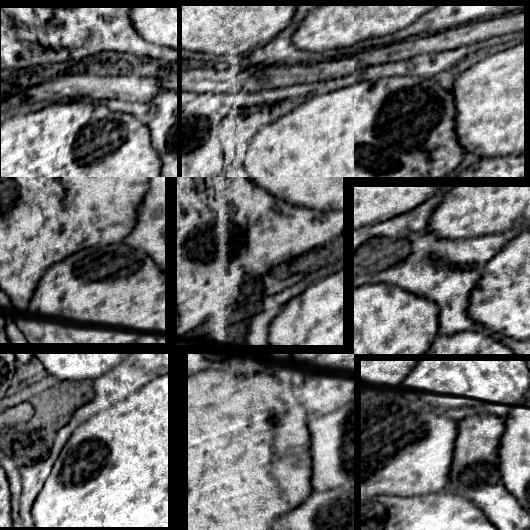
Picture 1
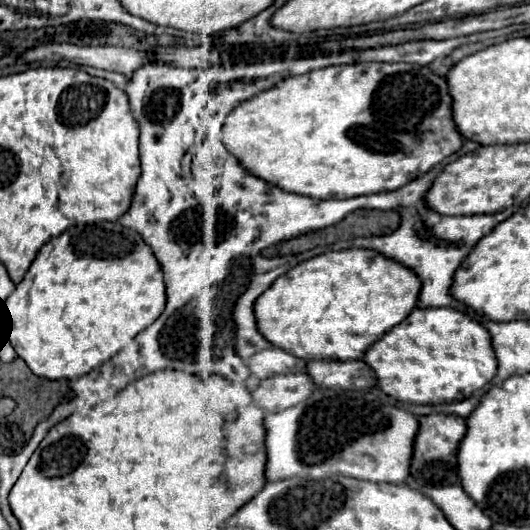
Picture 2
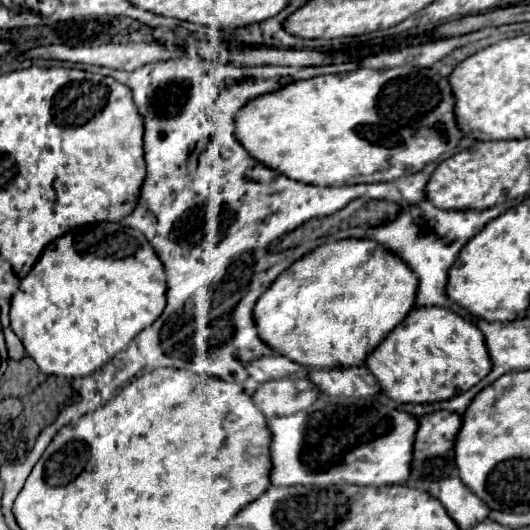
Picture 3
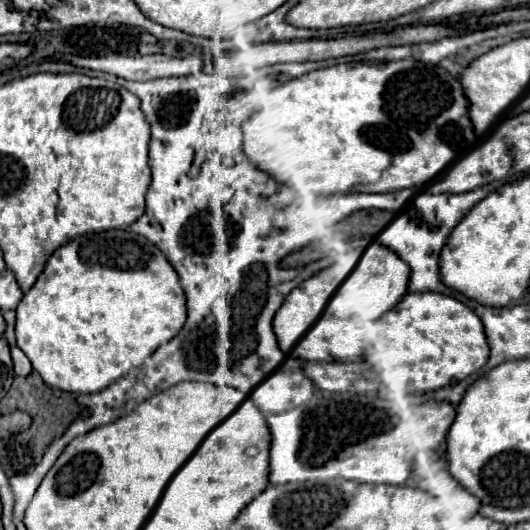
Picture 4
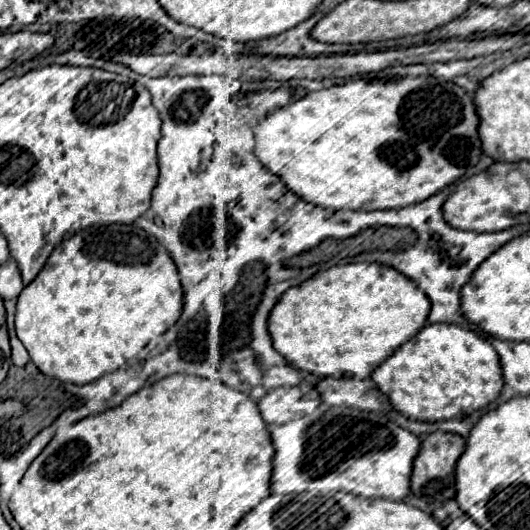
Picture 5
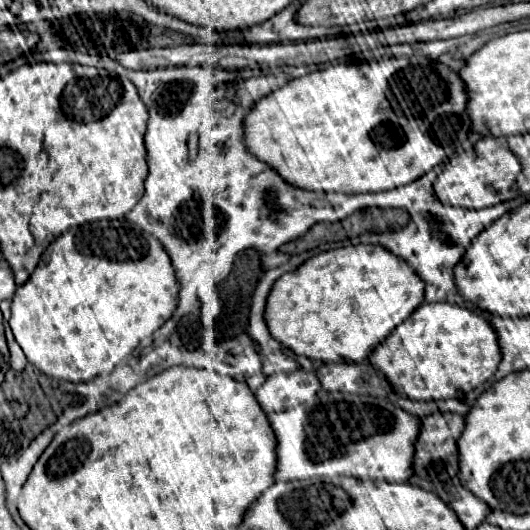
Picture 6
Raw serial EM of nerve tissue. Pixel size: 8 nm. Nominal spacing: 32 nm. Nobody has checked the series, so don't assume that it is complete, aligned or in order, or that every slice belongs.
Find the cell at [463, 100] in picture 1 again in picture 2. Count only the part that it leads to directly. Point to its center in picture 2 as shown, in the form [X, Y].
[515, 92]

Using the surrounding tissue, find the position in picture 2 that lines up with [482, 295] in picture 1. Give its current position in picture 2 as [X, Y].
[465, 275]

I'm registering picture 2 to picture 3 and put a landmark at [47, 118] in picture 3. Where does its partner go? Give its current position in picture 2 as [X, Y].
[53, 116]

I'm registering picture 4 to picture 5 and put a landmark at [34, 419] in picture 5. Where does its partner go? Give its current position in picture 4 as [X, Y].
[45, 432]

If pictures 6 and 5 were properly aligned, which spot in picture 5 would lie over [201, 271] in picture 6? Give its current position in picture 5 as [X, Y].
[209, 280]

